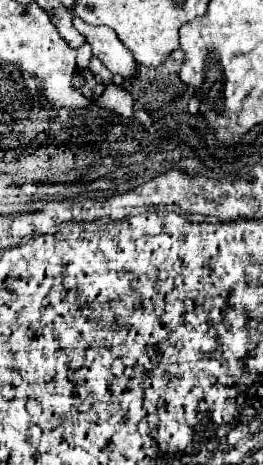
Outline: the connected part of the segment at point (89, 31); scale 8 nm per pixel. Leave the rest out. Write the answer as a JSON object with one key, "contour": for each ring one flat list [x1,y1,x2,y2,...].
{"contour":[[73,16,73,26,87,38,93,54,111,70,111,74,121,74,123,78,135,74,135,58,119,42,115,30,111,30,109,26,91,26,77,16]]}

